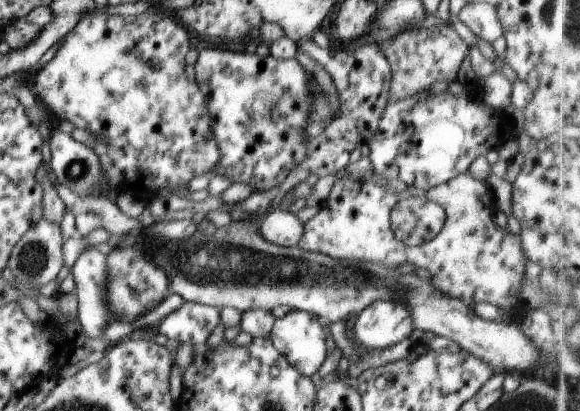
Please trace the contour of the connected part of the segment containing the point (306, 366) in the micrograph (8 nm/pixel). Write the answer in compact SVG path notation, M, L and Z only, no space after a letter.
M291 310L284 317L278 318L272 326L269 338L286 356L290 365L306 376L314 375L328 356L326 329L323 327L322 320L308 311Z

